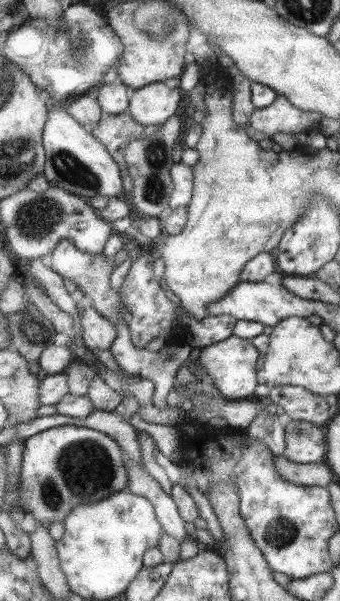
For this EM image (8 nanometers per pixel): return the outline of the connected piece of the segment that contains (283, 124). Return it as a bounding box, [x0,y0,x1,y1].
[250,94,321,142]

